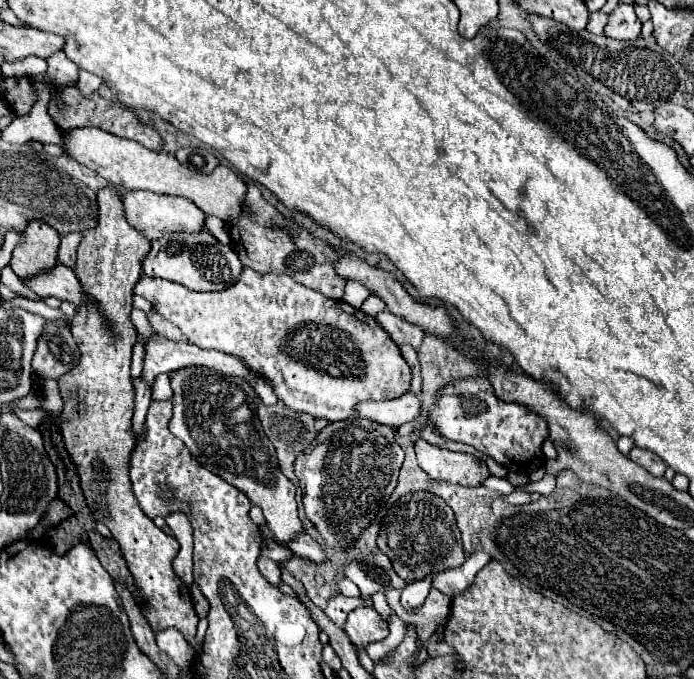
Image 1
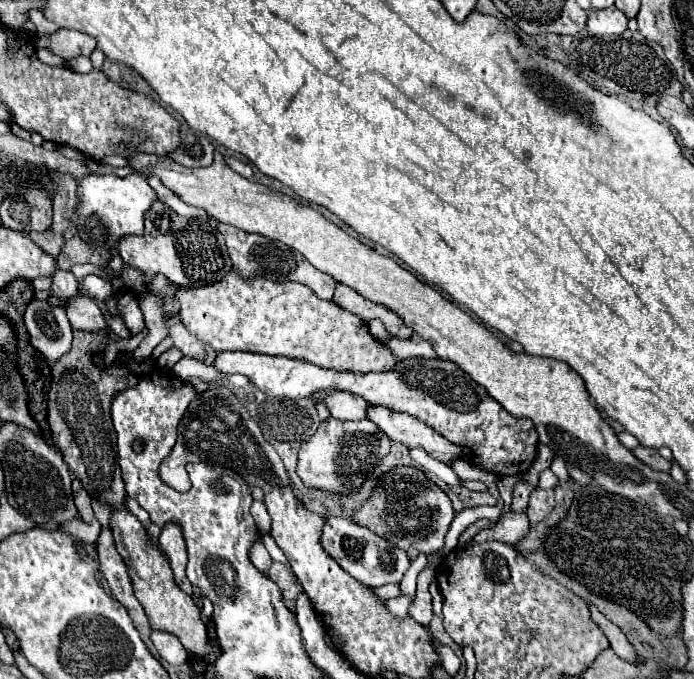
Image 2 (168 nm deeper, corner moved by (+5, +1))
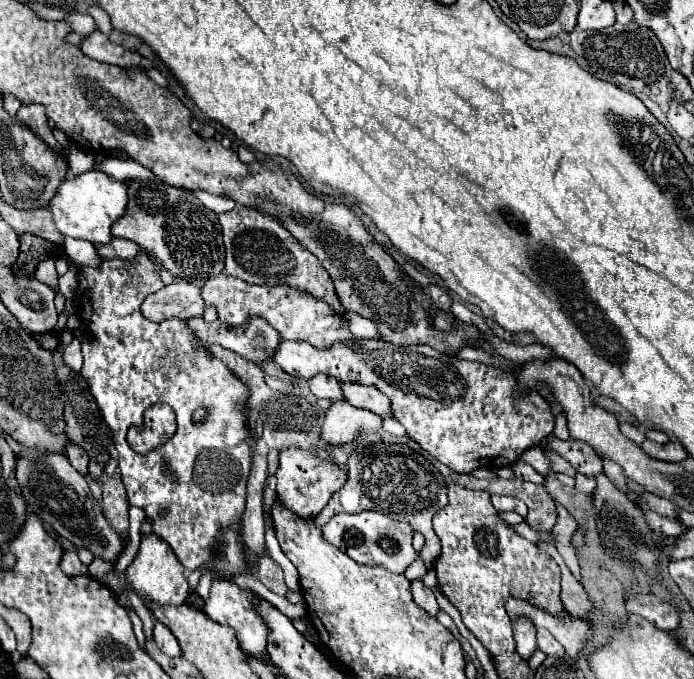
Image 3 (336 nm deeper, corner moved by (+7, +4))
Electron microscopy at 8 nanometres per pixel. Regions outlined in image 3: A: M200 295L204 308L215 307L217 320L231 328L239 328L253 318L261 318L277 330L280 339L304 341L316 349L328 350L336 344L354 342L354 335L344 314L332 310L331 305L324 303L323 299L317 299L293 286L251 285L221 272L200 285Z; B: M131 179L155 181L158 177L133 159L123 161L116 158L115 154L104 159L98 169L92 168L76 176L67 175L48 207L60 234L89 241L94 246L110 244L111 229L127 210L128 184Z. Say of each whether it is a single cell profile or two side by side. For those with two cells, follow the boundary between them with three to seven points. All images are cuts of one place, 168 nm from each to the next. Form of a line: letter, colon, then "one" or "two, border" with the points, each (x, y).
A: one
B: two, border (99, 169), (118, 180), (128, 180)

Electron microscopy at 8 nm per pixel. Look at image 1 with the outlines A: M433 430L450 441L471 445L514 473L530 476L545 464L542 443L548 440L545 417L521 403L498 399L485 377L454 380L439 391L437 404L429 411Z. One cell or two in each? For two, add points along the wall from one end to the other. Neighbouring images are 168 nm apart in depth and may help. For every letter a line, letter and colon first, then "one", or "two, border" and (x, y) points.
A: one

